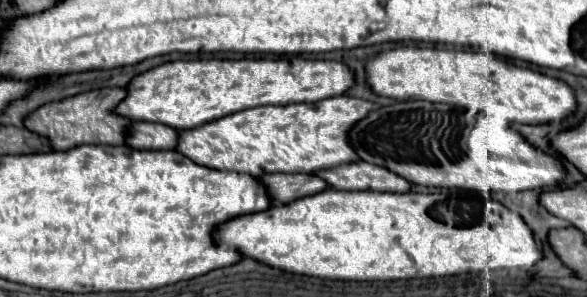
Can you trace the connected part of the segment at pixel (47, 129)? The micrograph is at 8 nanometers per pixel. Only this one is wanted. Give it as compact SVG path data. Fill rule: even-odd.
M100 88L84 94L70 96L60 102L44 104L26 116L24 126L40 136L50 138L54 150L70 150L80 144L124 144L124 132L132 124L130 118L124 118L114 112L114 108L126 98L126 88Z

